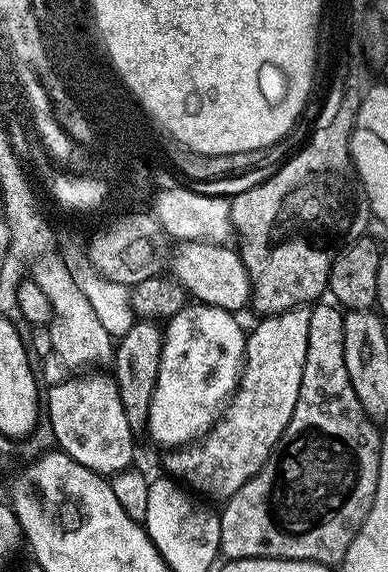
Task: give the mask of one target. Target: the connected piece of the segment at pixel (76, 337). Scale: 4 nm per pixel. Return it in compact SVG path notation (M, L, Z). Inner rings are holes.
M63 267L46 269L42 274L37 274L36 280L54 312L53 321L49 324L53 356L59 357L68 368L74 369L70 371L90 371L95 367L109 366L114 360L115 338L105 330L92 305L81 294L80 288L76 287L68 271Z

